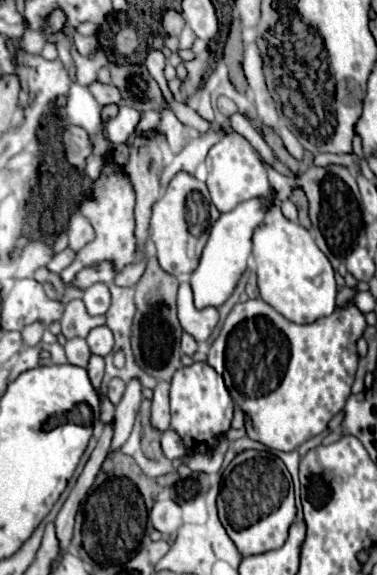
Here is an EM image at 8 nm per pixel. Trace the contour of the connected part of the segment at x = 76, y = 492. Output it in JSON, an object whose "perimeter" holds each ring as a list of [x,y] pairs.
{"perimeter":[[[114,420],[110,424],[104,426],[100,438],[98,438],[98,446],[96,450],[92,452],[88,464],[84,466],[84,472],[82,476],[78,478],[76,486],[72,488],[68,500],[64,502],[64,506],[60,508],[58,516],[56,516],[56,538],[58,538],[58,544],[60,544],[60,554],[68,550],[70,546],[70,540],[72,540],[72,530],[74,530],[74,516],[76,516],[76,510],[84,498],[84,494],[88,492],[88,488],[92,486],[96,474],[100,472],[100,466],[106,458],[106,454],[110,452],[110,444],[112,444],[112,436],[114,436]]]}

